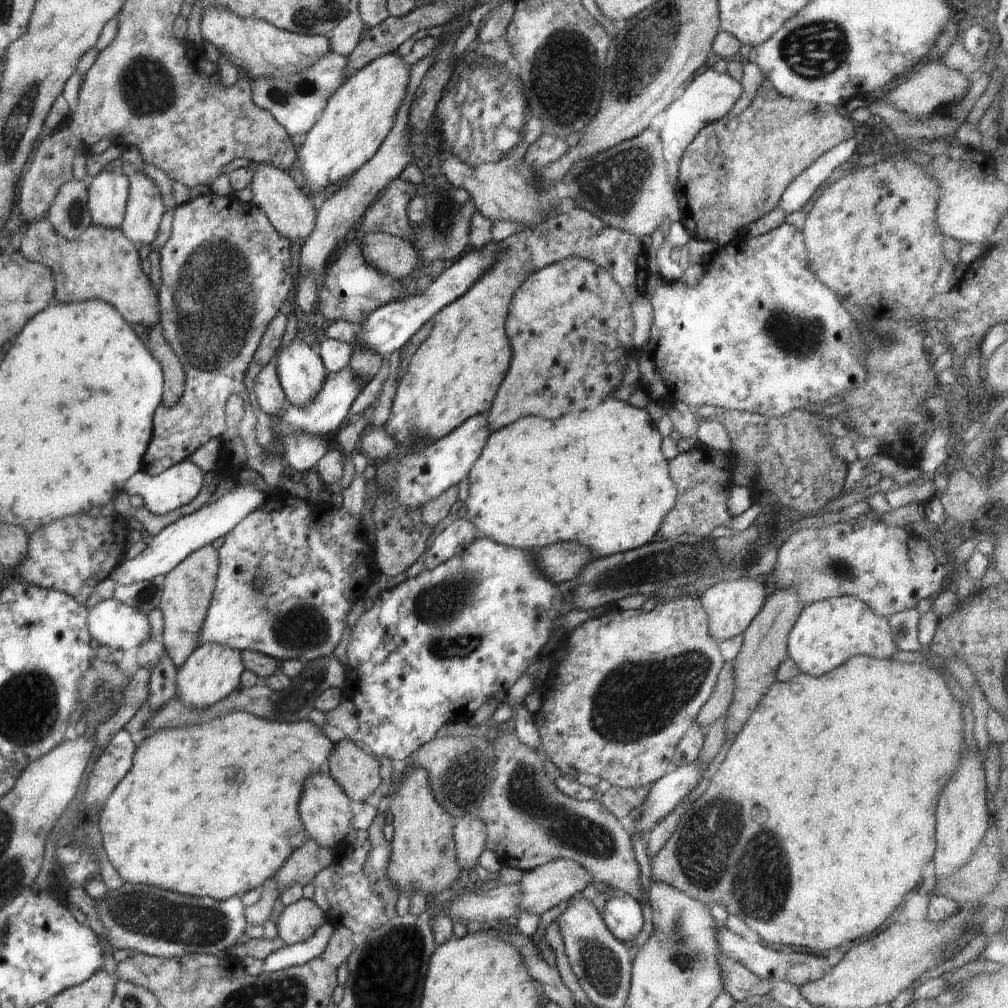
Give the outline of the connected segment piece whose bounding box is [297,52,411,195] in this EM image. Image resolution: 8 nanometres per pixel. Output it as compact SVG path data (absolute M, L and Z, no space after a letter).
M382 54L364 68L356 71L345 81L334 94L330 95L322 114L316 124L306 133L306 138L297 149L297 162L300 172L305 180L304 190L310 195L316 195L316 192L326 190L332 184L342 182L350 174L354 174L361 166L370 160L378 152L386 136L390 134L394 122L396 122L396 112L406 96L406 88L410 82L410 65L407 59L400 54Z

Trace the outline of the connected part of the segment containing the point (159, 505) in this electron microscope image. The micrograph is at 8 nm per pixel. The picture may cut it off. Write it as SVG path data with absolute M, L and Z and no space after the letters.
M187 458L182 460L182 462L178 462L178 464L174 464L174 466L170 466L158 476L138 471L133 477L129 478L129 484L126 485L126 493L142 496L144 507L149 512L156 515L164 515L184 506L184 504L192 502L198 496L198 492L202 488L202 482L204 482L204 472Z

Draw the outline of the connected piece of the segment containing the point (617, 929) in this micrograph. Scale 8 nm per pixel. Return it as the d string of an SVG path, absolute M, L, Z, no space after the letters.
M630 895L610 898L602 914L610 932L626 944L632 944L644 926L640 903Z

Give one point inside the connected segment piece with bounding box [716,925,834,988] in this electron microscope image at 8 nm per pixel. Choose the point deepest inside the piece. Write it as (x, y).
(796, 968)

